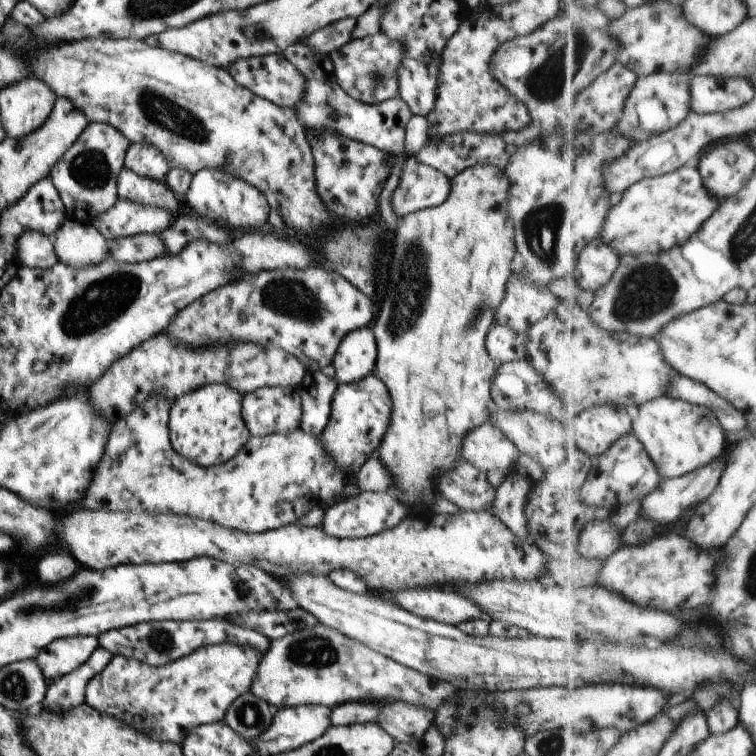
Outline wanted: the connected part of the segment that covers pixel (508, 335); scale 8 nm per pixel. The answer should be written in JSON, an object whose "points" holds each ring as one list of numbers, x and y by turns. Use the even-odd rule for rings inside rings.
{"points":[[494,322,485,335,485,347,490,358,497,364,526,359,527,333,514,332,507,326]]}

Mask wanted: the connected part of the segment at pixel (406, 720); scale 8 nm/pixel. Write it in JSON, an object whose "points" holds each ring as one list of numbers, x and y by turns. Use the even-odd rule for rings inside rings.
{"points":[[383,702,377,724,398,743,421,744,434,726,436,711,410,702]]}

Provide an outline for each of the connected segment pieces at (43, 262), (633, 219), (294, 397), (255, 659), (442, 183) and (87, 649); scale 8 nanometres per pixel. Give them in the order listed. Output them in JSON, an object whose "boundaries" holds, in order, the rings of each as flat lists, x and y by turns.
{"boundaries":[[[23,232,16,238,22,266,50,270,58,262,53,239,42,232]],[[694,158,680,170,632,186,610,211,602,234,603,241,621,256,646,256,665,253,698,234,722,206,720,198,706,186,707,182,700,172,701,159]],[[266,387,244,395,242,418,252,437,288,434,301,426,302,405,296,388]],[[224,642,208,645,192,652,176,662,166,666,150,666,135,658,126,658,124,655,113,655,110,664,88,682,86,686,85,704,94,710,114,716,136,728,142,734,160,740,160,742,182,742,197,726,220,722,224,719,225,711,245,692,251,690,252,682,260,666,263,655,250,646]],[[415,156,405,158,401,174,402,176,398,180,398,188,394,190,392,200,390,200,390,206,396,214,396,218,402,218,410,213,441,205,450,194,450,179,446,178,446,175,439,170,418,162]],[[95,636,66,637,52,641,35,658,47,686,82,666,100,647]]]}

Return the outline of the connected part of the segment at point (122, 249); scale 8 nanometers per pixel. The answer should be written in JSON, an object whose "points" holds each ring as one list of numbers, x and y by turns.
{"points":[[140,233,109,240,110,255,117,261,136,264,166,255,161,234]]}

